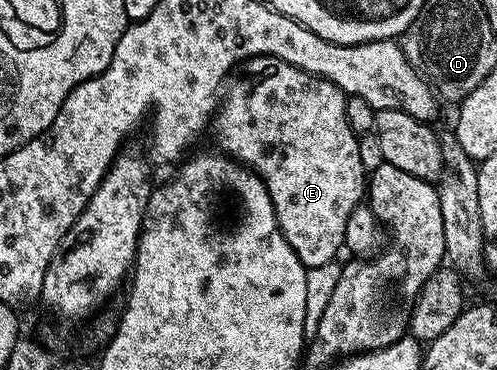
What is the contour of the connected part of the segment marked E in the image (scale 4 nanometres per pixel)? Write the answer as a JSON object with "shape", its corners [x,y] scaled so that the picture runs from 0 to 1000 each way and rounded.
{"shape":[[[555,151],[503,157],[489,186],[501,203],[471,208],[451,235],[449,262],[431,305],[425,362],[429,351],[435,403],[499,449],[531,486],[553,562],[557,614],[614,722],[672,705],[694,662],[700,586],[738,524],[738,465],[730,432],[722,432],[722,373],[698,324],[698,259],[666,216],[620,200]]]}

